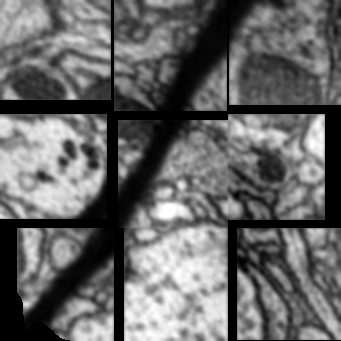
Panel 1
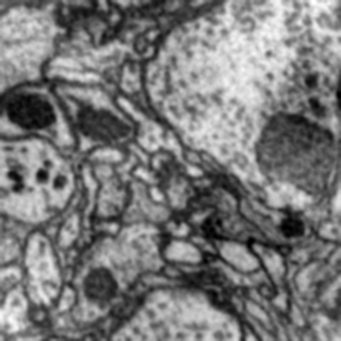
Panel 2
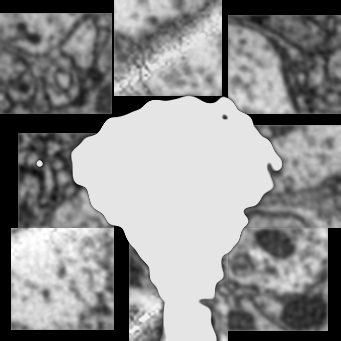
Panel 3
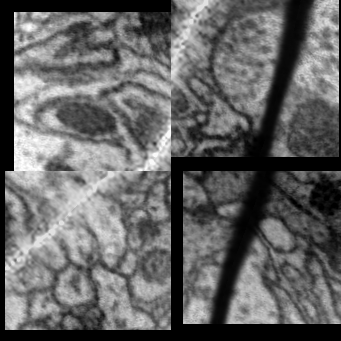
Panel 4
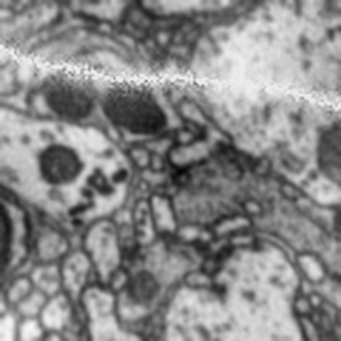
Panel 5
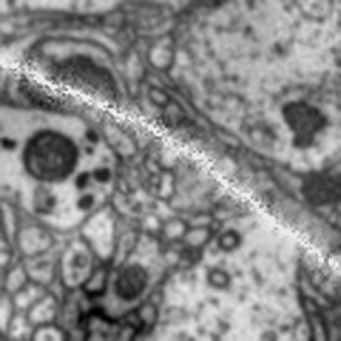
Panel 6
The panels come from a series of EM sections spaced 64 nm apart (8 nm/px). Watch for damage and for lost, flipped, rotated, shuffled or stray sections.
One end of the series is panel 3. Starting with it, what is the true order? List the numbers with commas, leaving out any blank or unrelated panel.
3, 6, 5, 4, 1, 2

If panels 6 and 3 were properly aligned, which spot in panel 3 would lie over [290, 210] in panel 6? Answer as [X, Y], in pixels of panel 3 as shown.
[291, 20]

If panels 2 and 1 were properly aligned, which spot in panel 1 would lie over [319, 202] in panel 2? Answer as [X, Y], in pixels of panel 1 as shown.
[295, 144]

